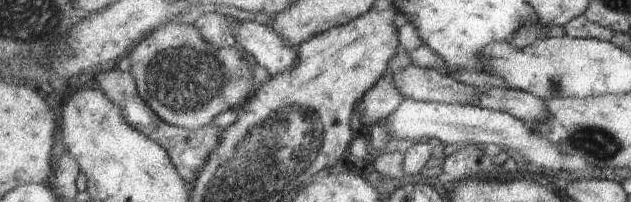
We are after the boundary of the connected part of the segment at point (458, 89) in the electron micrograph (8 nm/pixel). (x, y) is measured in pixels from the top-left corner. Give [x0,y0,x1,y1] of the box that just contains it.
[387,65,483,106]

